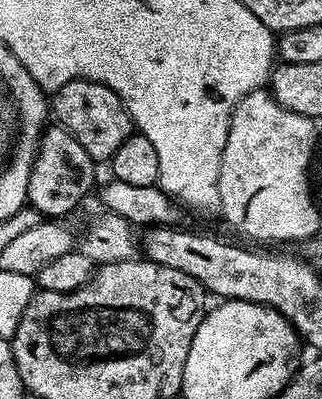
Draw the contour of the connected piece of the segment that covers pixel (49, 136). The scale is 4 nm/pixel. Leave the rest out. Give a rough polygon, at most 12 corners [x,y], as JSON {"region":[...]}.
{"region":[[46,127],[27,186],[42,218],[65,218],[93,188],[95,162]]}

